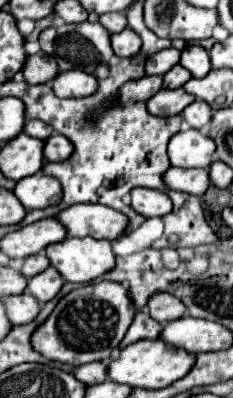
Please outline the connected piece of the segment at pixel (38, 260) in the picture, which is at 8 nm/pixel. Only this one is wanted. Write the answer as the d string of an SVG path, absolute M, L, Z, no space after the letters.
M36 253L36 255L24 259L20 273L28 279L28 277L34 277L36 273L40 273L40 271L44 271L44 269L48 269L48 267L50 267L50 265L48 265L46 255L44 255L44 253Z

